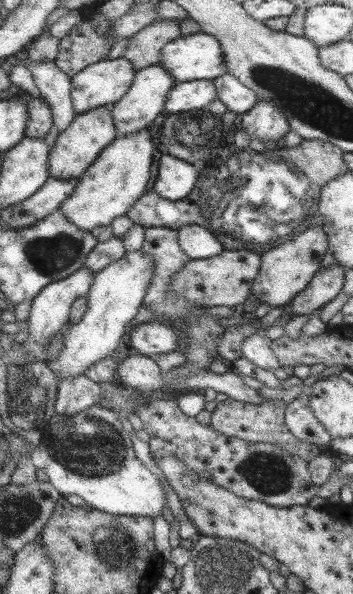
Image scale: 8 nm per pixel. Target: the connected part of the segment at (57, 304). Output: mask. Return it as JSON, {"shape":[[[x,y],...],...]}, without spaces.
{"shape":[[[81,268],[70,274],[68,277],[62,277],[57,282],[50,283],[40,294],[31,300],[30,315],[27,319],[27,330],[29,338],[26,343],[21,344],[27,351],[27,360],[37,359],[44,360],[47,354],[47,343],[54,335],[58,335],[58,331],[62,331],[69,323],[71,307],[80,296],[87,296],[94,281],[95,273],[88,268]]]}

